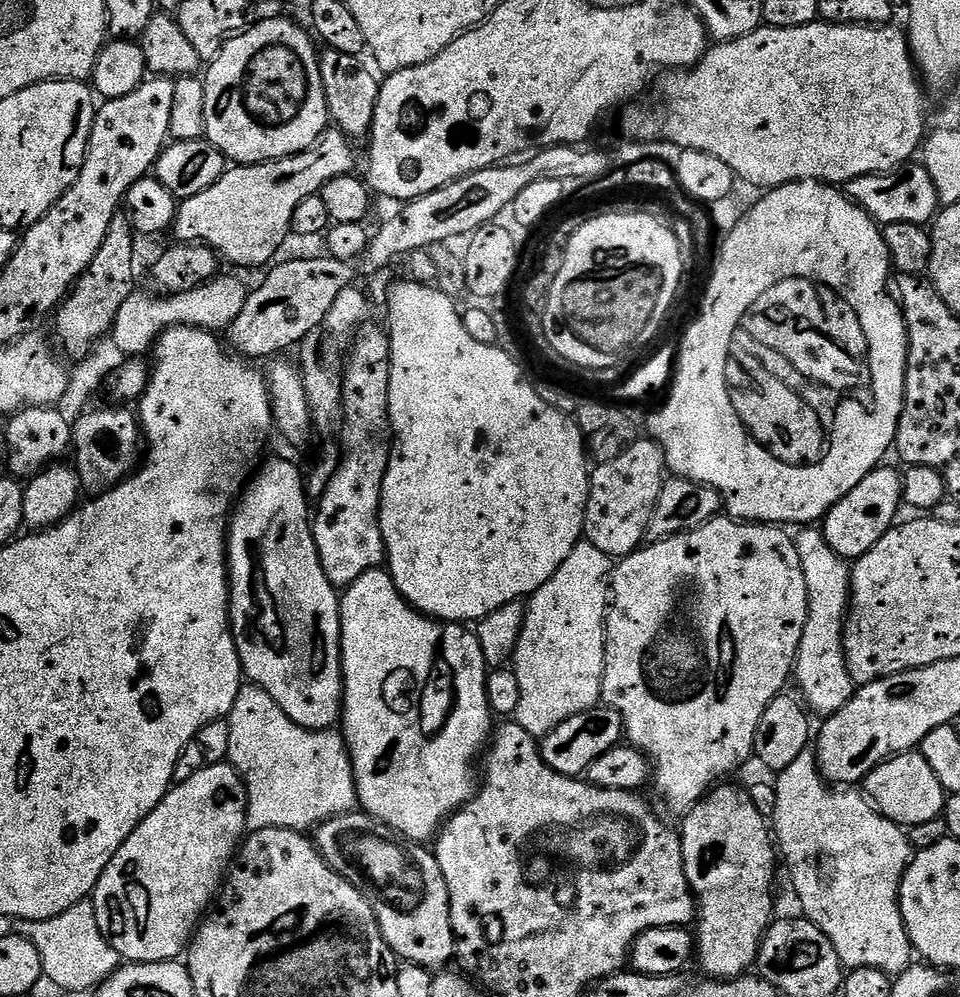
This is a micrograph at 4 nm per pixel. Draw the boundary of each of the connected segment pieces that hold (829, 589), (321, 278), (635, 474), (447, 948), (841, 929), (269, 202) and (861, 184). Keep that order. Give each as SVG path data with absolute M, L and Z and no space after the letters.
M804 526L797 532L800 533L795 533L794 539L798 562L802 562L802 574L806 574L808 617L798 646L794 680L800 683L799 695L803 703L813 713L821 712L821 717L827 718L842 710L854 691L844 657L844 622L848 619L852 599L852 569L849 561L826 542L819 527Z
M321 254L317 260L280 263L273 263L267 269L268 277L256 289L253 287L249 291L242 314L238 314L238 318L234 318L226 330L231 351L254 362L260 362L256 360L263 356L279 357L279 352L302 343L315 328L323 325L338 294L353 283L353 265L347 260L334 260L327 254Z
M637 438L614 462L596 464L591 469L592 485L584 519L587 543L598 546L602 554L623 558L645 543L650 518L664 489L666 461L659 444L651 438Z
M357 810L324 821L315 829L314 843L325 862L372 901L380 933L384 935L384 941L390 945L401 961L417 964L419 968L429 970L447 969L456 955L456 939L452 933L450 902L442 870L435 855L429 849L427 852L424 849L427 847L423 843L406 842L403 836L389 832L388 827L377 822L373 816L369 816L363 810Z
M815 751L798 754L790 766L779 772L774 783L776 805L770 824L779 855L788 859L792 888L804 907L803 915L834 942L845 969L873 968L893 978L905 972L914 960L914 949L900 913L900 883L914 855L907 831L883 816L863 791L829 784L816 767Z
M339 130L325 131L324 135L304 152L293 156L284 156L281 160L266 160L263 164L232 166L224 171L222 178L214 182L202 194L183 201L176 210L174 225L175 239L185 244L205 244L213 248L217 256L237 264L240 268L260 268L271 265L277 259L276 251L284 244L284 239L292 232L294 210L306 198L317 195L320 189L339 176L347 176L353 171L356 160L352 157L353 145L347 136Z
M909 162L894 170L854 178L846 185L846 195L881 226L894 222L928 226L941 207L940 199L934 190L934 182L930 182L930 174L926 174L924 165L920 162Z

